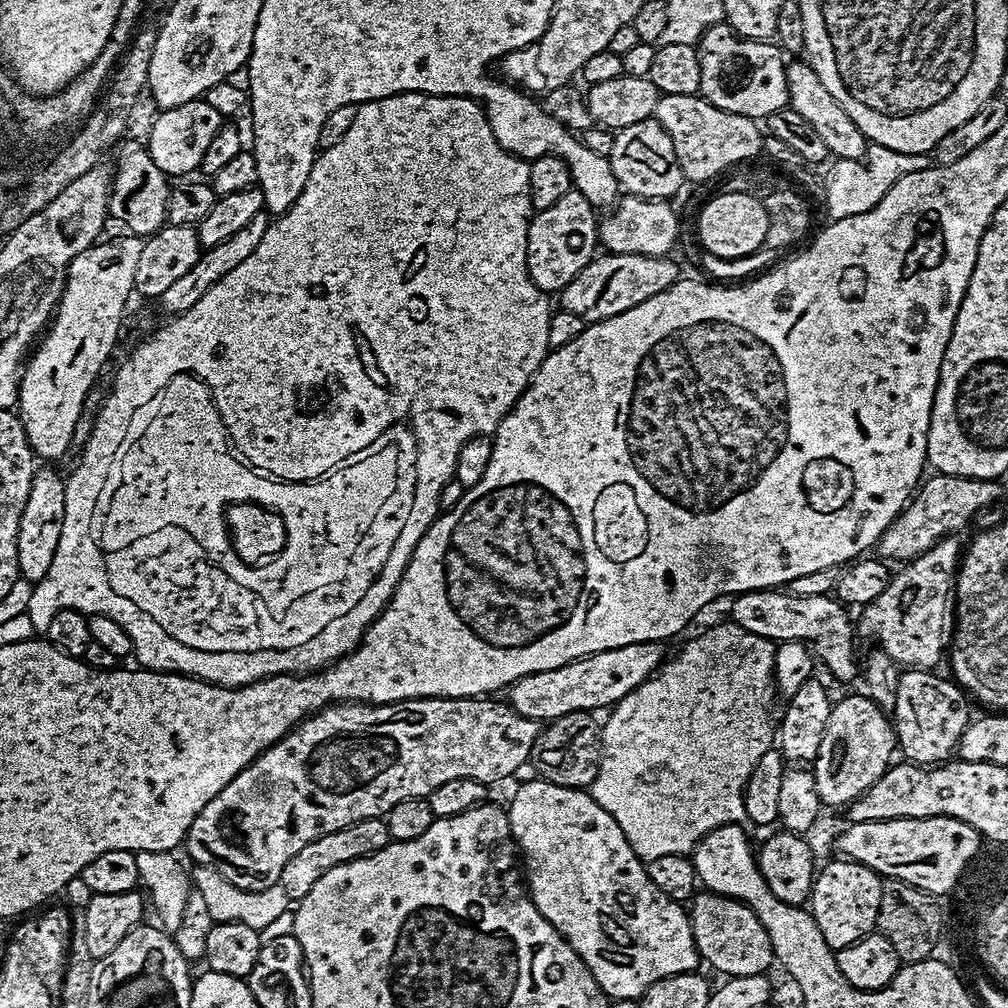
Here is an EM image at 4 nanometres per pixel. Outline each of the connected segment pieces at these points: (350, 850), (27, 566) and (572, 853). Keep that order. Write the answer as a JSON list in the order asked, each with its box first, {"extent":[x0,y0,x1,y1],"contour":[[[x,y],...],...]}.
[{"extent":[279,816,393,901],"contour":[[[375,816],[359,820],[342,830],[322,834],[322,838],[302,846],[302,850],[298,850],[298,854],[294,854],[294,858],[290,858],[286,862],[279,884],[288,895],[289,901],[302,901],[306,898],[306,894],[310,894],[314,882],[318,882],[318,878],[322,878],[322,874],[334,870],[334,866],[349,864],[364,856],[373,856],[375,852],[382,850],[390,843],[393,843],[393,838],[383,818]]]},{"extent":[18,467,65,582],"contour":[[[40,467],[33,471],[30,494],[26,498],[18,526],[18,566],[20,576],[29,582],[42,579],[50,570],[50,562],[54,562],[54,550],[58,550],[60,523],[64,517],[65,477],[52,469],[55,467]]]},{"extent":[506,778,698,1001],"contour":[[[541,778],[521,784],[515,790],[517,792],[512,796],[512,805],[507,805],[506,811],[512,838],[516,841],[523,867],[526,869],[526,887],[534,906],[542,914],[542,918],[546,918],[546,922],[550,922],[550,926],[557,928],[564,941],[580,955],[582,962],[586,962],[590,974],[594,974],[594,978],[598,982],[598,986],[604,991],[605,996],[612,1000],[639,1001],[646,989],[654,986],[654,982],[674,974],[697,971],[698,953],[692,933],[692,922],[685,905],[679,900],[672,900],[666,894],[662,894],[662,890],[658,890],[658,886],[654,886],[654,882],[650,882],[645,861],[638,855],[633,844],[626,842],[626,834],[622,834],[622,826],[618,826],[618,822],[614,822],[612,815],[606,810],[602,810],[602,806],[598,806],[591,791],[552,785]]]}]

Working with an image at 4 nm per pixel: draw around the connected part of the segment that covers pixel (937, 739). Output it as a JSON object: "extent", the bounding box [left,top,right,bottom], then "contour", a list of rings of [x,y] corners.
{"extent":[894,668,970,766],"contour":[[[908,668],[901,672],[904,673],[894,687],[894,727],[899,751],[902,756],[904,752],[905,761],[914,764],[935,766],[945,763],[957,751],[970,722],[969,697],[965,689],[947,675],[935,676],[937,673],[927,668]]]}

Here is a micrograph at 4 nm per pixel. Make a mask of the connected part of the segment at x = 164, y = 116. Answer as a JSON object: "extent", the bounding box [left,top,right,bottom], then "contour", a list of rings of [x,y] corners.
{"extent":[146,98,224,178],"contour":[[[204,98],[188,101],[168,110],[163,109],[157,114],[150,136],[146,139],[148,153],[154,158],[155,165],[165,175],[176,175],[176,178],[193,173],[199,167],[202,155],[206,154],[214,134],[223,125],[224,118]]]}

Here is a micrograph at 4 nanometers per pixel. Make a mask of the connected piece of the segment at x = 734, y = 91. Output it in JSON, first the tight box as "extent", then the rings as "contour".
{"extent":[698,22,789,122],"contour":[[[721,22],[700,37],[698,51],[702,66],[699,95],[718,106],[718,110],[742,114],[760,122],[770,114],[789,107],[786,56],[775,43],[743,39],[727,23]]]}

